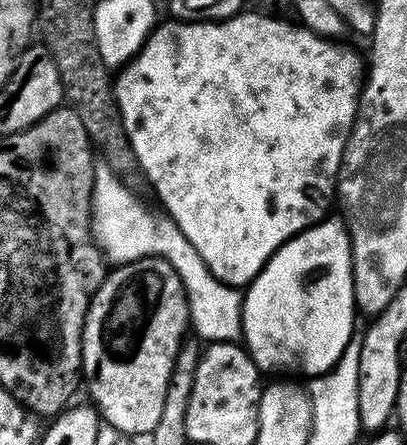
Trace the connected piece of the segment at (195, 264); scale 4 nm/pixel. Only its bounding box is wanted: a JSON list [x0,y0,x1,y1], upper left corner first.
[91,162,242,342]

